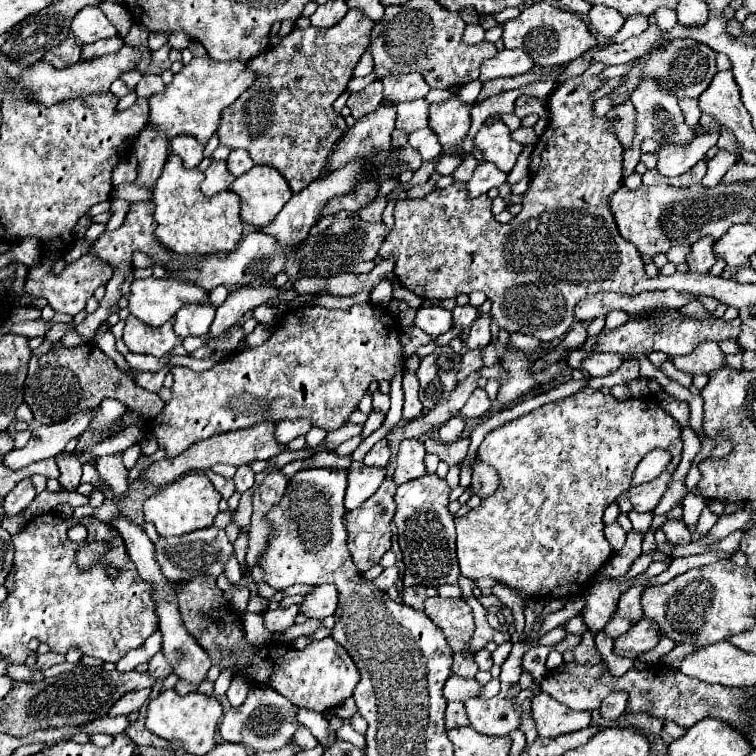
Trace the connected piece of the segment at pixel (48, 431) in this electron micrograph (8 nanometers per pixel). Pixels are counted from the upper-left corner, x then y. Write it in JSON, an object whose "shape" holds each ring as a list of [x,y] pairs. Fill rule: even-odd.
{"shape":[[[81,411],[71,419],[55,425],[37,425],[31,431],[31,439],[23,449],[13,449],[3,457],[3,465],[17,471],[35,461],[55,457],[65,451],[69,439],[79,437],[91,423],[93,411]]]}

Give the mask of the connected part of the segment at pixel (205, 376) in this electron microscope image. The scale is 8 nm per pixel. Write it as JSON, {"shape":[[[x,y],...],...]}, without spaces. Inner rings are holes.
{"shape":[[[365,303],[365,305],[355,305],[347,311],[331,311],[331,309],[325,309],[325,307],[315,307],[315,305],[309,305],[309,307],[301,307],[301,309],[291,309],[289,313],[285,313],[283,321],[275,327],[271,339],[267,343],[263,343],[261,347],[247,347],[245,351],[235,351],[231,355],[227,355],[221,363],[213,365],[211,369],[205,369],[205,371],[191,371],[187,367],[173,367],[171,373],[175,377],[175,383],[171,387],[171,401],[165,403],[163,411],[151,419],[151,433],[155,435],[157,443],[161,449],[165,449],[167,457],[177,457],[181,455],[189,445],[201,441],[201,439],[207,439],[207,437],[213,437],[213,435],[219,435],[219,433],[225,433],[225,431],[235,431],[235,429],[243,429],[243,427],[253,427],[261,421],[267,421],[267,419],[273,419],[273,421],[283,421],[283,419],[299,419],[299,417],[305,417],[305,419],[311,419],[311,423],[315,427],[321,427],[325,431],[335,431],[339,427],[343,427],[347,421],[349,421],[349,415],[357,409],[357,403],[359,399],[363,397],[363,393],[369,389],[369,383],[371,381],[391,381],[393,373],[397,371],[399,363],[401,363],[401,345],[399,345],[399,323],[395,317],[391,317],[387,311],[383,311],[381,307],[373,305],[373,303]]]}

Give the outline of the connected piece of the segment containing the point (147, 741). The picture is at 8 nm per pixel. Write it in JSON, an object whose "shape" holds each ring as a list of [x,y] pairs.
{"shape":[[[147,703],[139,709],[139,719],[135,721],[135,723],[131,723],[127,729],[125,729],[125,733],[137,743],[137,745],[147,745],[147,747],[157,747],[157,749],[161,749],[161,747],[165,747],[165,749],[169,749],[169,743],[165,743],[161,737],[157,737],[157,735],[153,735],[147,727],[145,727],[145,715],[147,715]]]}

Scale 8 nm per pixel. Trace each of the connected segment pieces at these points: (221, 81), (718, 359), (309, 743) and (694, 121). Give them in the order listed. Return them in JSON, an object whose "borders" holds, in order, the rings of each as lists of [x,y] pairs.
{"borders":[[[[195,57],[191,63],[173,77],[163,93],[149,97],[149,127],[167,137],[191,135],[201,145],[207,145],[209,137],[217,131],[221,111],[229,107],[253,81],[255,73],[245,69],[247,61],[213,61],[211,57]]],[[[705,341],[705,343],[699,343],[691,355],[675,357],[673,363],[677,365],[677,369],[699,375],[705,371],[717,371],[717,369],[725,367],[725,355],[717,343]]],[[[301,727],[301,729],[295,733],[295,737],[293,737],[291,743],[297,743],[297,745],[303,747],[303,749],[313,749],[313,747],[319,745],[319,741],[311,735],[311,731],[309,731],[307,727]]],[[[683,97],[679,100],[679,106],[684,114],[687,125],[690,127],[696,127],[699,124],[702,114],[698,106],[698,100]]]]}

